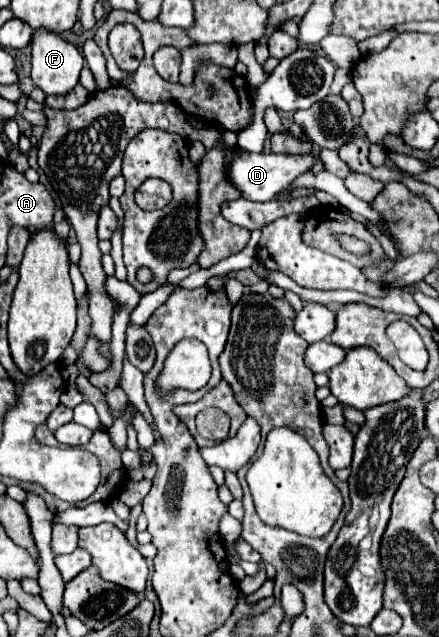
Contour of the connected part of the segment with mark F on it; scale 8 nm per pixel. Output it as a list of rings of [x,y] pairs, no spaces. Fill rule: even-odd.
[[[36,29],[32,37],[32,81],[46,93],[68,93],[76,83],[84,57],[58,33]]]

